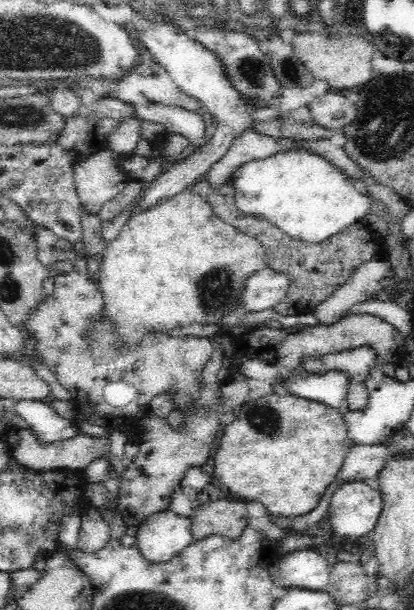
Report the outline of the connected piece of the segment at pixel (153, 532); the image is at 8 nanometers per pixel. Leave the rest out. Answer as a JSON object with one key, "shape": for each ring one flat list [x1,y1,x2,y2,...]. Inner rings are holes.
{"shape":[[166,510,144,519,135,546,148,562,167,563,192,542,191,519]]}

